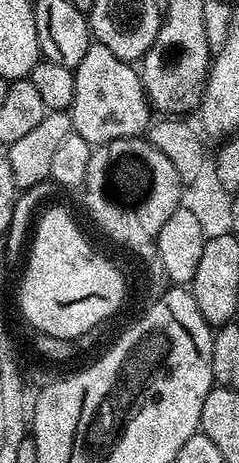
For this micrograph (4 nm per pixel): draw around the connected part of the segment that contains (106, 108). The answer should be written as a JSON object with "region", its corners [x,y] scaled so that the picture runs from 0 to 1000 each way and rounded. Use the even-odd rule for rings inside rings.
{"region":[[[389,91],[314,145],[301,279],[389,313],[598,294],[644,255],[586,156],[540,130],[477,123],[444,97]]]}

